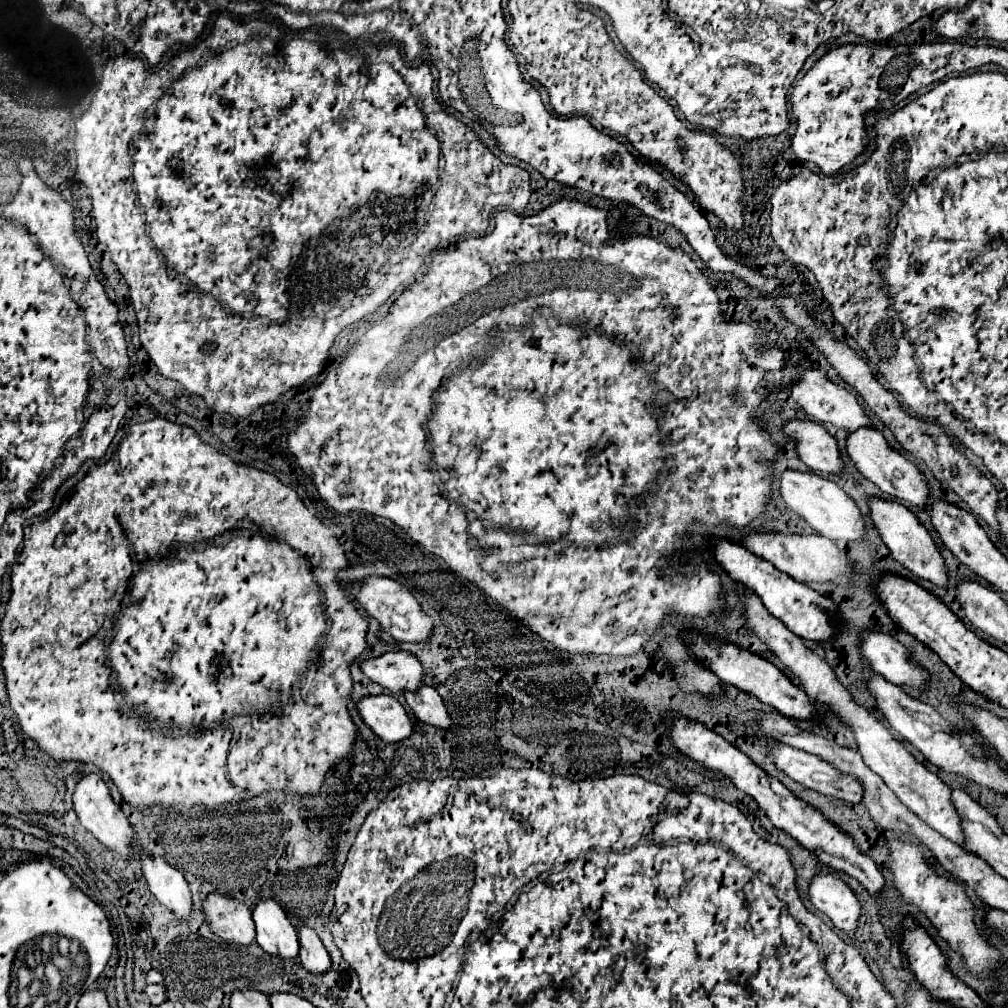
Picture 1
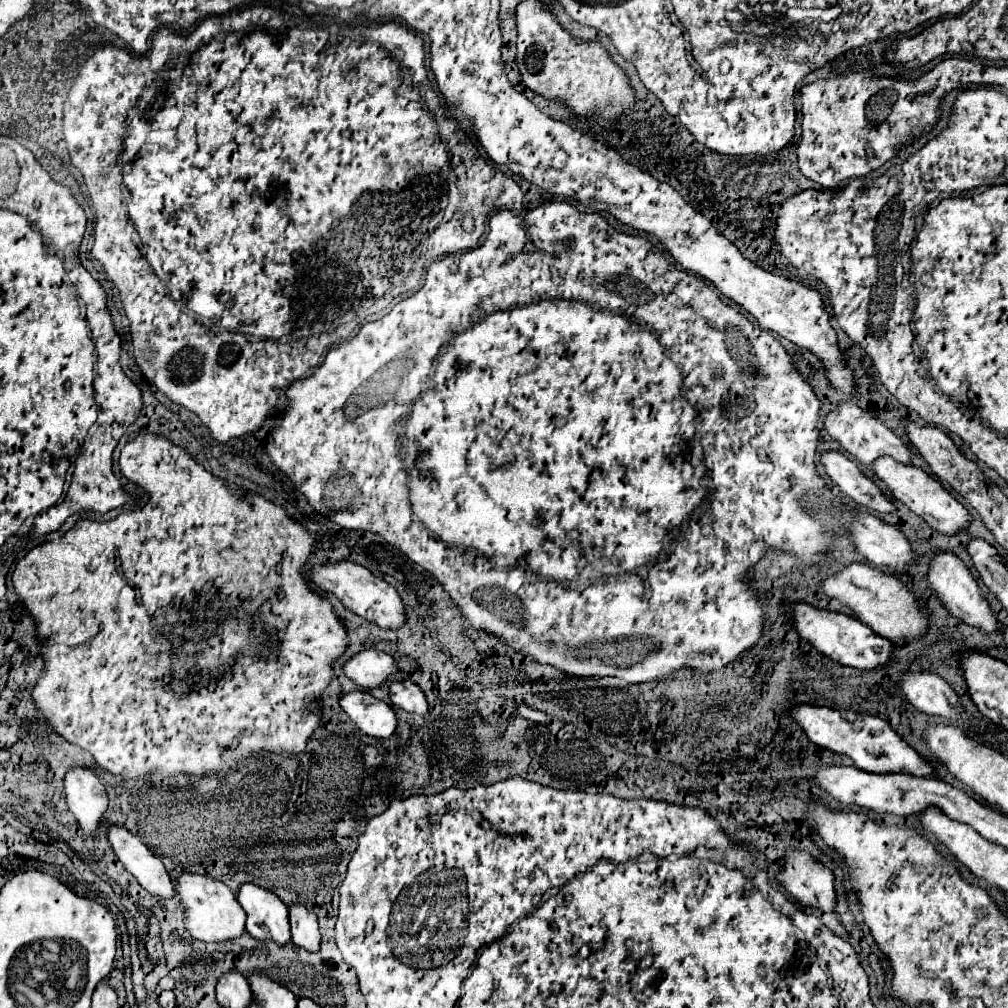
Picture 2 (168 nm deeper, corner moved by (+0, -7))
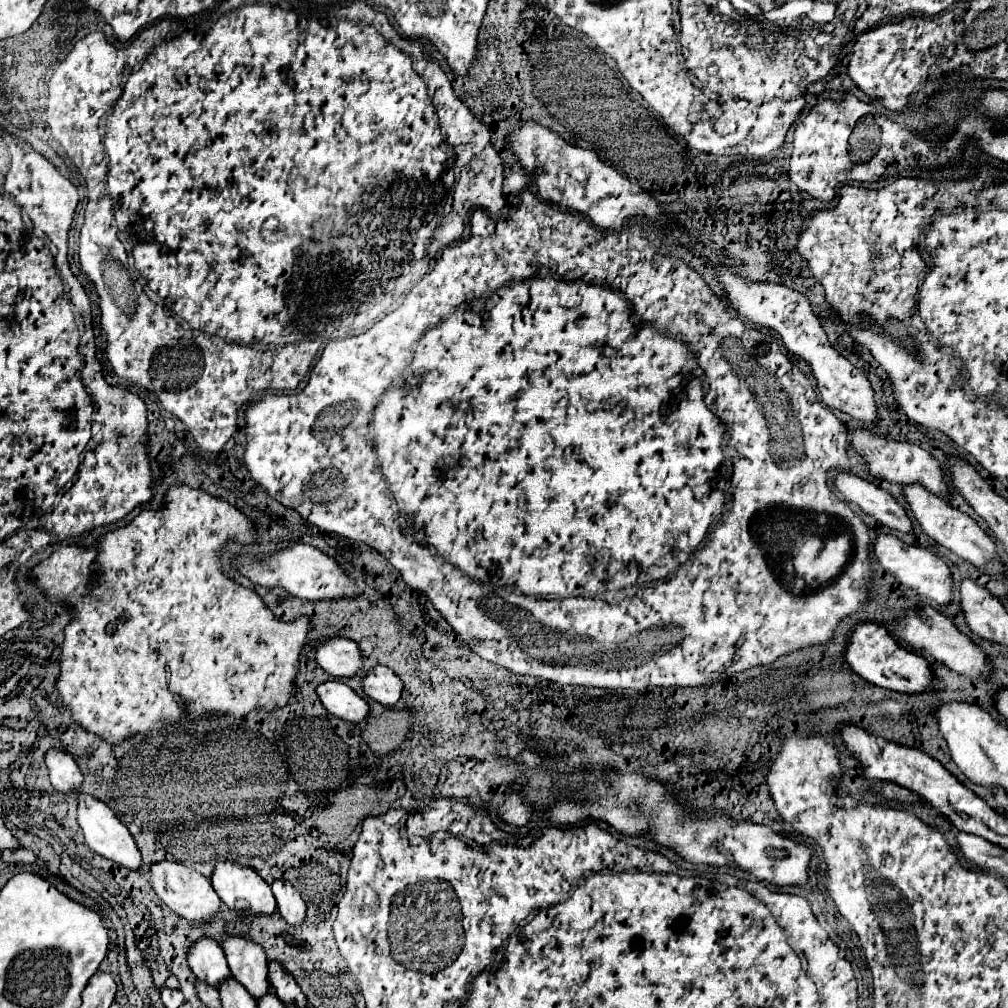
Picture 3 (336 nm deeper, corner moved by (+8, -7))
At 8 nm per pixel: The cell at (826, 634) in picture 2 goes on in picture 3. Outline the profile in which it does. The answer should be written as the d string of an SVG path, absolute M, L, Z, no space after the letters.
M857 622L853 628L851 638L847 640L847 646L843 650L843 660L851 666L855 674L865 678L867 682L875 686L883 686L897 692L923 692L931 688L931 668L925 658L905 650L901 644L897 644L891 634L873 622Z

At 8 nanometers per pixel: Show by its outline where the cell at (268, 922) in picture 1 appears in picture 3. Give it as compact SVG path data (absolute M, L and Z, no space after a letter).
M219 862L213 870L211 884L219 898L241 914L271 916L277 910L269 884L249 866Z

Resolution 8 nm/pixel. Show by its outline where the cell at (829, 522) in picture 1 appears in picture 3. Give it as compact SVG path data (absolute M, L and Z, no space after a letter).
M879 532L877 540L873 544L873 554L877 558L877 562L883 566L885 572L891 572L903 586L915 590L917 594L937 602L937 604L949 604L953 600L951 594L951 572L947 568L947 564L935 556L929 548L919 548L913 544L905 544L903 540L899 540L897 536L893 536L891 532Z

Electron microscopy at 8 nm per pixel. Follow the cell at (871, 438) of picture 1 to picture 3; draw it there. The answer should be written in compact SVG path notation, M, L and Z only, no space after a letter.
M907 484L907 486L901 486L901 490L903 490L903 496L905 496L907 504L909 504L909 510L913 512L913 516L917 518L921 530L929 538L933 538L937 544L949 548L951 552L955 552L963 560L983 568L993 578L999 578L999 574L1005 572L1005 568L997 560L997 552L995 552L993 540L987 536L987 532L983 528L979 528L979 524L973 518L969 518L961 510L953 508L949 502L945 502L943 498L931 494L927 488L923 488L919 484Z

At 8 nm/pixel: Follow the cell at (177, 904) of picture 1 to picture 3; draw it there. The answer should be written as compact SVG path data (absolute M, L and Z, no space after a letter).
M81 794L79 796L79 814L77 814L77 818L79 818L79 826L85 834L85 842L89 844L89 848L93 852L97 852L97 854L105 856L107 860L113 860L115 864L125 866L133 872L143 872L143 858L141 858L141 852L135 844L135 840L131 838L129 830L119 822L115 812L107 804L95 800L93 796Z

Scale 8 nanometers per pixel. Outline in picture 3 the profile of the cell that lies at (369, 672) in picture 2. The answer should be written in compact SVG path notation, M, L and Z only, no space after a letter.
M333 638L321 644L315 660L333 678L353 678L363 668L363 652L349 638Z

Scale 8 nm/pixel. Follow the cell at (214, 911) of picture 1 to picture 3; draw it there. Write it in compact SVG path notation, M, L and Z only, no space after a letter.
M159 862L151 866L151 886L157 892L157 896L181 918L185 918L191 924L207 924L211 922L221 908L221 898L215 894L211 880L205 878L201 872L187 868L179 862Z

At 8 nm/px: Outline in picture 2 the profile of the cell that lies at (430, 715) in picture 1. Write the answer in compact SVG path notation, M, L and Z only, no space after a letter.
M395 680L389 686L389 700L395 708L401 708L405 712L417 712L425 714L429 710L429 704L425 700L425 694L417 684L411 684L409 680Z

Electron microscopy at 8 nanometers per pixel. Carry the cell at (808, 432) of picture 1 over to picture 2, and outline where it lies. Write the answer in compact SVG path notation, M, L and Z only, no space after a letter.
M827 452L821 458L827 476L839 486L843 494L853 498L857 504L873 508L881 514L895 514L897 506L881 492L881 488L845 454Z

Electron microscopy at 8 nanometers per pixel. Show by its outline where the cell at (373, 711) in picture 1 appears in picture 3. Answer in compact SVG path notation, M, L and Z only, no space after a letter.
M325 682L321 686L317 686L317 694L319 700L323 702L323 706L337 718L351 722L351 724L359 724L365 722L369 716L369 704L365 698L357 696L347 684L343 682Z

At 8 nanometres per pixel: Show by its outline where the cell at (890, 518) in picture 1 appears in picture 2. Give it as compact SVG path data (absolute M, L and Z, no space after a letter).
M949 552L937 554L935 560L929 566L927 582L929 582L929 588L939 596L939 600L943 602L943 606L947 606L949 612L955 618L959 618L961 622L965 622L969 626L975 626L979 630L985 630L985 632L995 632L999 628L997 626L999 624L997 614L993 612L993 608L983 598L983 594L981 594L981 590L977 586L975 576L971 574L971 570L955 554L949 554Z

